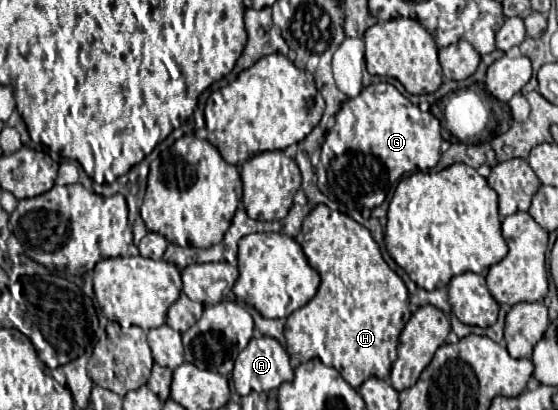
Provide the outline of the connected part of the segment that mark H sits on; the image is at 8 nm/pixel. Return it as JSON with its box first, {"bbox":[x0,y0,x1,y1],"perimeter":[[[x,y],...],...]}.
{"bbox":[285,206,411,388],"perimeter":[[[317,206],[309,212],[303,222],[303,252],[309,264],[319,272],[321,286],[315,298],[303,308],[295,310],[285,322],[285,340],[289,356],[297,355],[295,365],[319,358],[325,365],[333,366],[341,372],[347,384],[359,388],[369,378],[387,378],[393,362],[397,360],[397,342],[399,334],[411,318],[409,310],[409,292],[403,280],[387,266],[381,256],[377,242],[371,238],[369,230],[357,224],[353,218],[341,212],[333,212],[327,206]]]}

